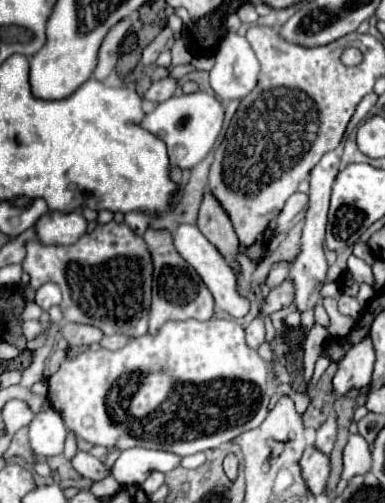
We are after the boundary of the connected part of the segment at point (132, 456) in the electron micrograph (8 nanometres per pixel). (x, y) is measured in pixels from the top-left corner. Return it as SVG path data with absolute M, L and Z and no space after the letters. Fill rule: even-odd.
M133 447L121 451L119 459L113 465L111 475L119 481L119 485L141 485L151 471L167 473L175 467L179 467L181 457L167 451L155 451L155 449L143 449Z

